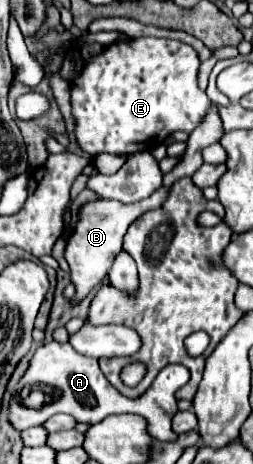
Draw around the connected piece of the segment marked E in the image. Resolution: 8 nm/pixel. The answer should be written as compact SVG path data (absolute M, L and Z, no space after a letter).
M136 38L114 42L100 56L82 68L72 82L72 108L76 116L76 140L88 154L120 154L128 156L142 150L152 150L162 144L172 132L192 132L206 116L210 98L196 84L200 60L192 46L164 38Z

